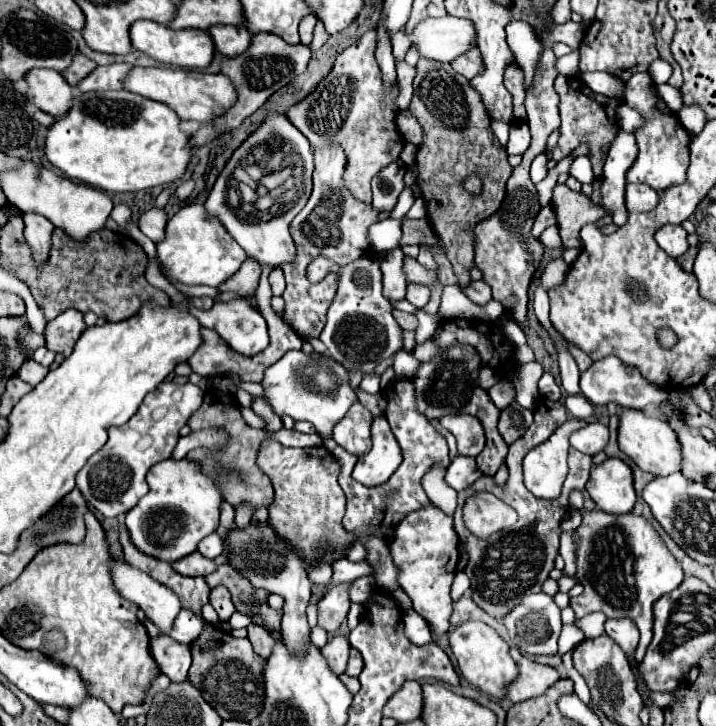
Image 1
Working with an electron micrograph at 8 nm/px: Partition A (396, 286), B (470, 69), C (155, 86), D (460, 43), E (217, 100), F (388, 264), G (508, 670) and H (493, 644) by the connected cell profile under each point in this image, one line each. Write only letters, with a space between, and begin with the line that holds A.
A F
B
C E
D
G H

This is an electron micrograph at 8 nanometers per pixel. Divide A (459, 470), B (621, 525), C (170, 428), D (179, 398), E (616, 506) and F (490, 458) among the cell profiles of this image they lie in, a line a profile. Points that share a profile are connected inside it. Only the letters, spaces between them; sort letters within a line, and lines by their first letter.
A
B
C D
E
F

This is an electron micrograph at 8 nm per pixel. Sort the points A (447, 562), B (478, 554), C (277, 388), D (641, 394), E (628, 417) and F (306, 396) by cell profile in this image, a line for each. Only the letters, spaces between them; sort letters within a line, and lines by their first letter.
A
B
C F
D
E

